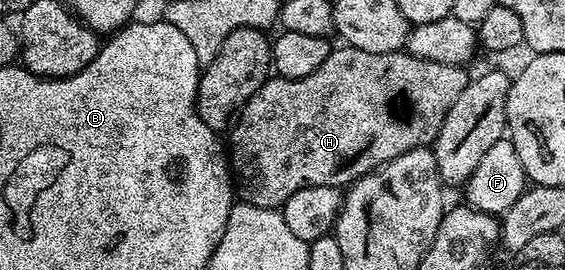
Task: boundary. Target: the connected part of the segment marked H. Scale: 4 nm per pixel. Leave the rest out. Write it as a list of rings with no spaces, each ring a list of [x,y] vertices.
[[[343,44],[342,49],[338,47],[331,48],[328,59],[312,71],[312,75],[304,75],[304,79],[288,79],[277,75],[271,76],[252,95],[246,100],[245,105],[240,110],[240,116],[236,124],[229,130],[230,145],[228,141],[228,164],[232,174],[232,180],[240,194],[241,200],[252,207],[261,209],[278,209],[286,204],[286,201],[296,191],[311,185],[312,187],[349,187],[358,181],[364,175],[368,175],[372,170],[386,165],[392,159],[404,155],[413,149],[424,149],[433,146],[435,139],[438,138],[438,132],[442,126],[442,120],[446,118],[446,113],[460,99],[460,91],[472,80],[471,74],[460,65],[449,65],[448,63],[432,63],[428,59],[416,59],[411,53],[399,51],[396,53],[373,53],[372,51],[360,51],[356,47]]]

